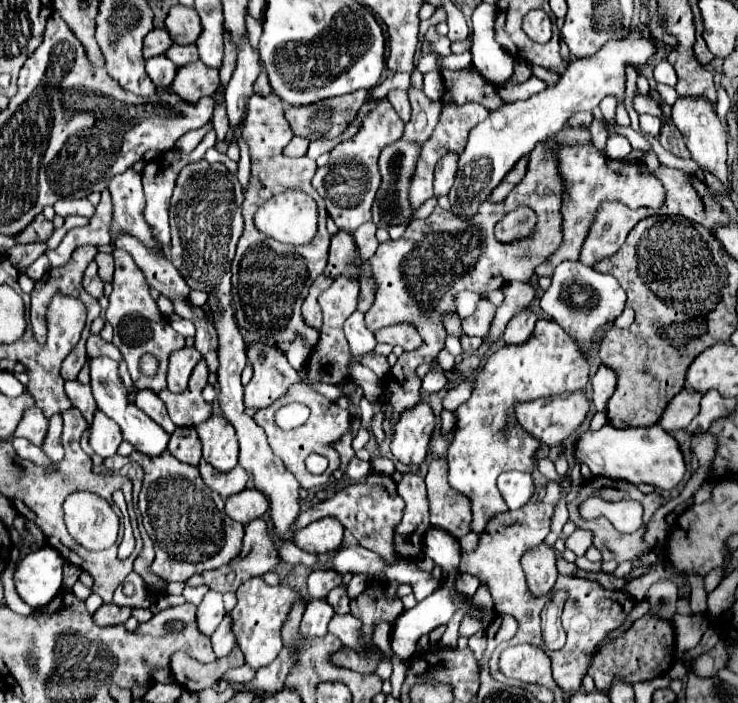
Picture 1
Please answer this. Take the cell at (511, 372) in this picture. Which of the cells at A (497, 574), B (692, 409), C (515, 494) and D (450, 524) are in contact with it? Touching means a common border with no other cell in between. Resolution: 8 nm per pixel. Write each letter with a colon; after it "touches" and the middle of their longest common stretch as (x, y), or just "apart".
A: touches (496, 514)
B: apart
C: touches (499, 489)
D: touches (458, 490)

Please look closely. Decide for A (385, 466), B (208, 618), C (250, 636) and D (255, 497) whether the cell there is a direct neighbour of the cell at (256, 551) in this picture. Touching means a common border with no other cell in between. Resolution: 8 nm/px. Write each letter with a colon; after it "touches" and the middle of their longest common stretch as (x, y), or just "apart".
A: apart
B: touches (216, 590)
C: touches (247, 580)
D: touches (255, 518)

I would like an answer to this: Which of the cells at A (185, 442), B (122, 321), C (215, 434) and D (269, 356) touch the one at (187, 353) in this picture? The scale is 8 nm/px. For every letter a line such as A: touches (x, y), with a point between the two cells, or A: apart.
A: apart
B: touches (168, 364)
C: apart
D: apart

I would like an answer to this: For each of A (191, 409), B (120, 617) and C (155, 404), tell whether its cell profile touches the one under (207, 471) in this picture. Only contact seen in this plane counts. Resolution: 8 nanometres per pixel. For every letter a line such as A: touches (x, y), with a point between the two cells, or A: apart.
A: apart
B: apart
C: apart

